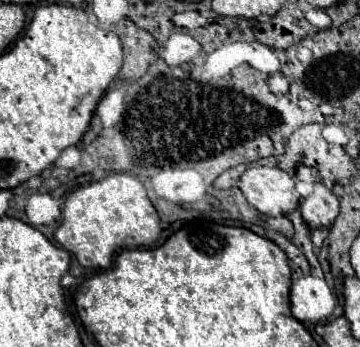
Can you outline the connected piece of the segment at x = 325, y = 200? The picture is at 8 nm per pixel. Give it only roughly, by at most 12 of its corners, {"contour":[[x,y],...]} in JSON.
{"contour":[[325,184],[303,200],[309,230],[329,228],[339,214],[339,200]]}

